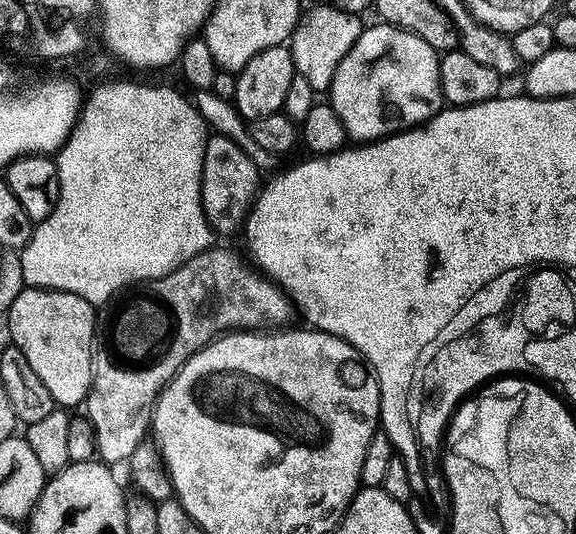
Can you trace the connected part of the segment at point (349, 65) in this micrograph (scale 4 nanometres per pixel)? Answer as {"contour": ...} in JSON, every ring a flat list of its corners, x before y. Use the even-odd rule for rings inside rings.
{"contour":[[367,25,363,29,356,44,352,44,348,56,340,60,328,91,328,105,334,109,336,116,344,124,347,139,358,144,376,142,379,138,389,138,392,134,412,130,435,118,444,106,438,71,439,51,431,48,424,40,420,40,420,36,398,26,377,25]]}

